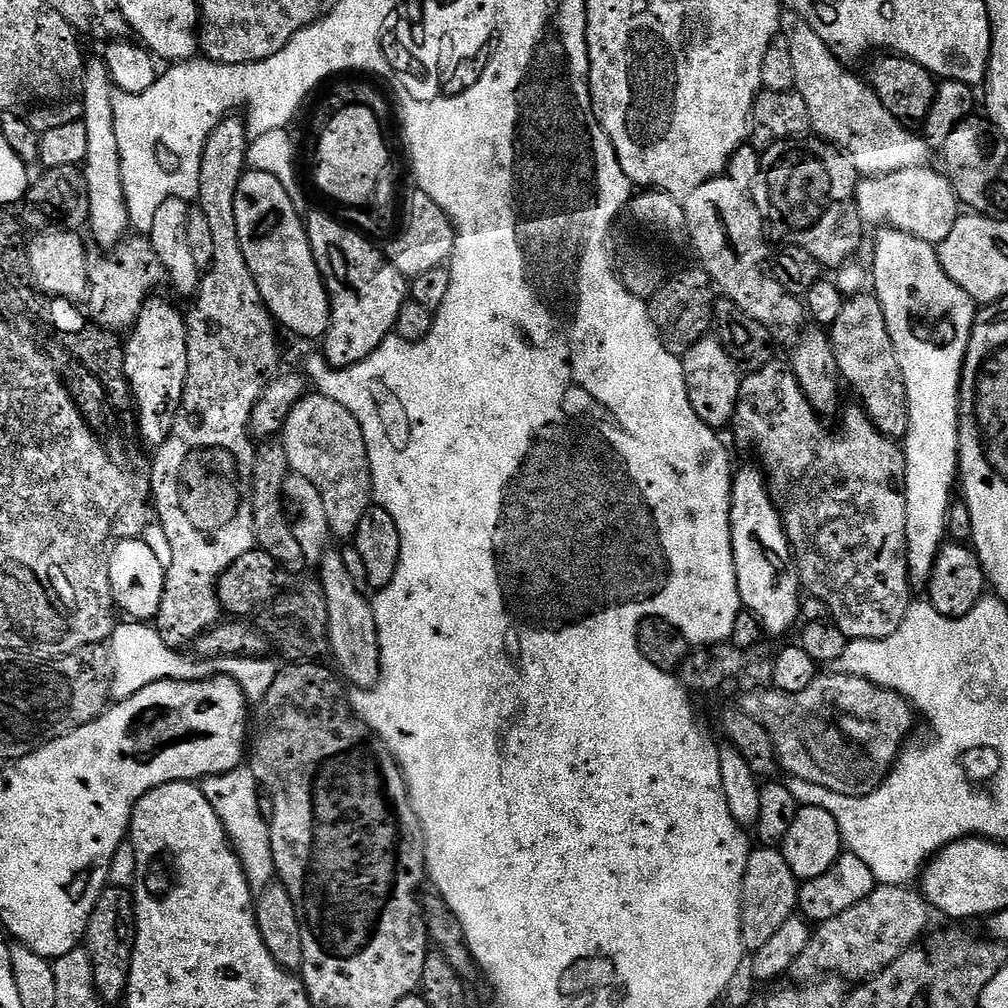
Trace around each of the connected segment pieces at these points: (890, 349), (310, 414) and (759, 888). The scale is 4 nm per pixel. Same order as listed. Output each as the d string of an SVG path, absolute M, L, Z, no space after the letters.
M870 292L847 297L830 327L829 340L843 381L860 394L868 418L880 432L891 434L896 440L903 439L909 426L908 395L880 300Z
M324 393L324 395L305 395L292 408L284 424L284 433L286 432L286 434L282 437L282 443L291 471L306 477L318 490L322 502L324 502L331 535L348 538L348 540L353 539L362 514L371 507L374 498L368 451L365 448L364 432L361 430L360 423L344 406L334 402L331 395Z
M755 847L749 853L744 879L741 918L745 949L753 952L766 946L779 927L795 915L798 905L798 882L785 860L783 851L775 847Z

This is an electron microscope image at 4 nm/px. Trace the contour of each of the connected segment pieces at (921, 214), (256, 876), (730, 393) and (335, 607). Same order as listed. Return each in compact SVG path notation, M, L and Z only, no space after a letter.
M929 165L922 167L907 167L906 170L889 172L882 177L865 177L856 186L856 204L859 206L860 218L867 225L887 226L902 229L912 236L926 243L939 246L940 243L950 236L950 231L957 224L960 215L960 203L953 190L948 177L941 171L937 172Z
M241 766L233 772L227 772L222 776L210 776L202 784L204 797L210 802L210 806L218 814L218 818L224 826L224 832L237 856L244 858L245 871L253 889L260 890L274 880L272 866L272 847L268 837L269 821L266 812L256 805L256 792L258 785L251 767Z
M709 334L683 353L682 363L686 378L686 394L690 398L690 406L694 406L694 412L698 414L698 418L706 426L717 430L723 430L727 424L729 427L736 415L736 403L740 397L742 379L742 372L736 361L730 358L730 354L715 335Z
M324 549L318 565L319 587L327 602L328 642L331 655L344 674L343 679L370 690L380 678L380 644L377 642L377 623L368 598L364 598L354 584L339 552Z

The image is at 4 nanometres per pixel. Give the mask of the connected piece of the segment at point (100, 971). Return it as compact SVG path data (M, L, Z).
M106 888L95 904L85 932L84 946L94 965L97 993L103 1003L120 1001L128 987L129 967L135 937L135 917L131 897L116 888Z

